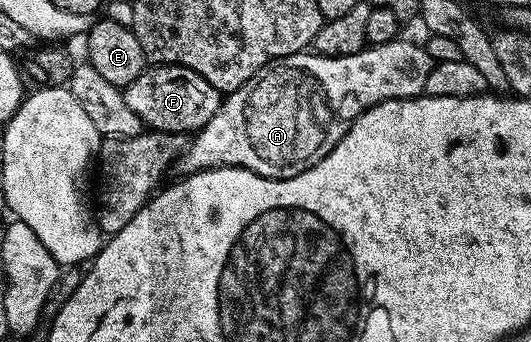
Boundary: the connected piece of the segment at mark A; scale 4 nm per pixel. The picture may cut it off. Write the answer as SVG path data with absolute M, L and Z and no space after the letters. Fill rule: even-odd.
M406 38L388 44L372 44L348 56L320 56L311 50L284 56L266 64L254 80L245 82L245 86L220 103L217 114L194 135L192 140L195 141L184 147L177 168L183 174L210 168L247 168L270 180L293 178L328 156L362 112L386 100L410 100L412 96L424 95L432 67L426 47L422 43L410 44Z

